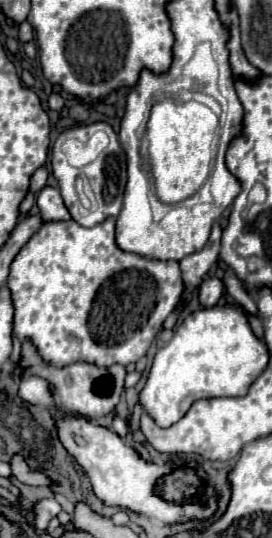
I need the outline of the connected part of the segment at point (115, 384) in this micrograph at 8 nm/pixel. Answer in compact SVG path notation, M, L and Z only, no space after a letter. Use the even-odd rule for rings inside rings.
M26 339L22 343L22 361L20 365L26 367L26 373L30 375L38 375L44 377L50 385L54 385L56 395L60 397L60 405L62 409L70 411L70 413L80 413L90 417L92 421L96 421L102 415L108 415L114 411L122 391L124 391L124 379L126 379L126 367L124 365L112 365L112 371L108 371L106 367L96 367L84 361L76 361L72 365L64 365L64 367L54 367L48 361L44 361L36 349L36 345Z

